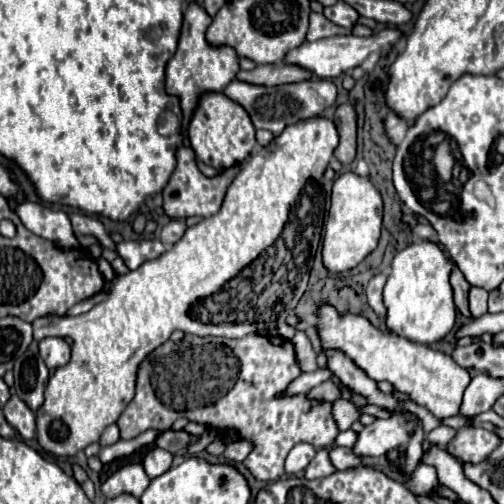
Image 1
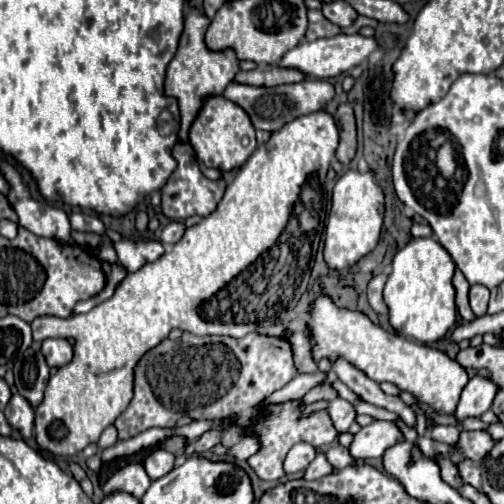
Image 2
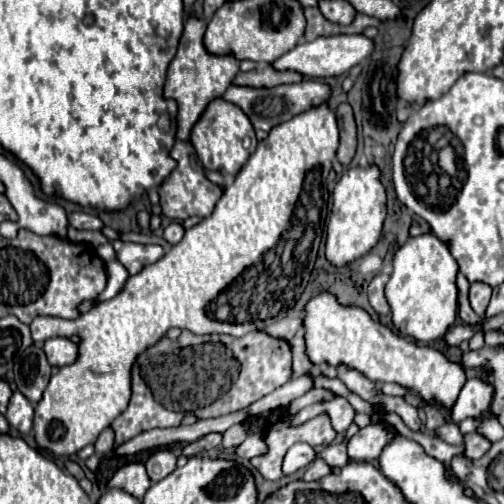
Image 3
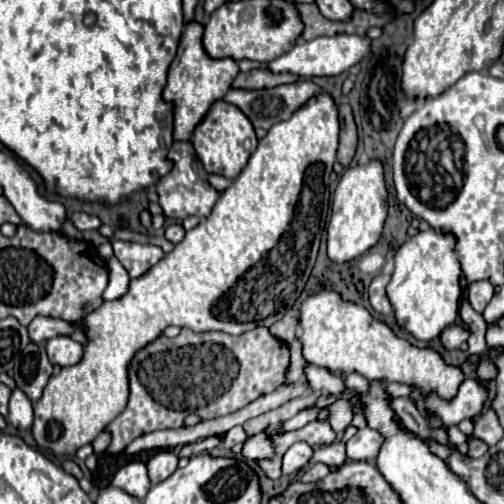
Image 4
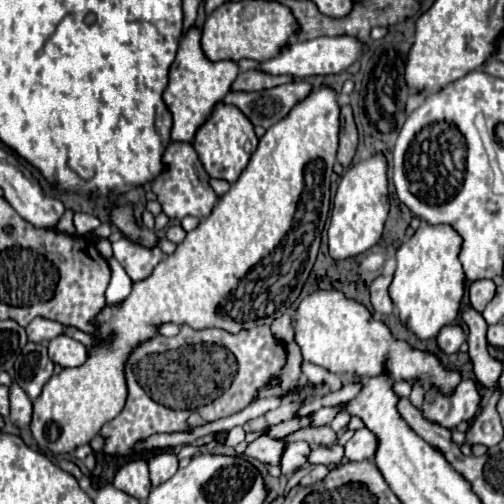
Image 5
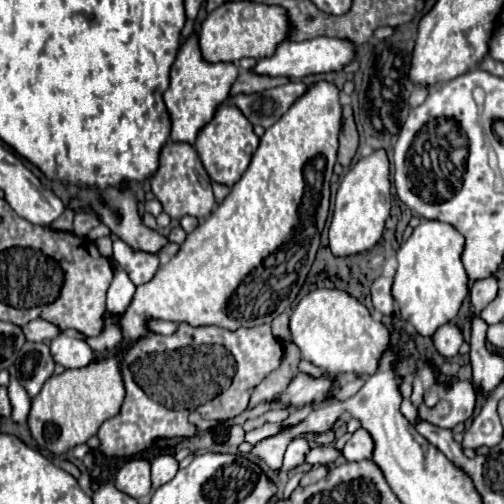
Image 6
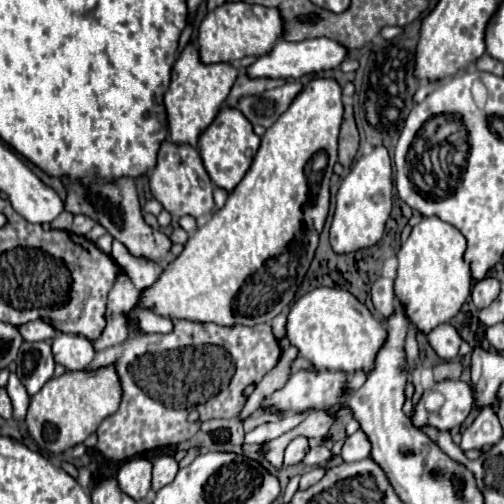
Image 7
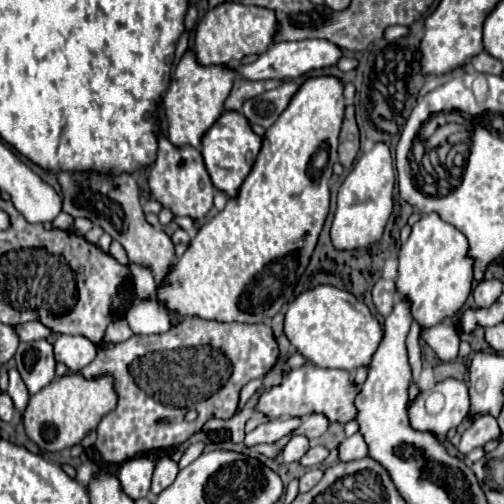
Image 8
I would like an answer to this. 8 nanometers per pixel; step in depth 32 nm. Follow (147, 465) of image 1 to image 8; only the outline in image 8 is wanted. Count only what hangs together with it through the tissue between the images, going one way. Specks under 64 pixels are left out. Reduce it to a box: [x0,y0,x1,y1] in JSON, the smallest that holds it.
[152,458,178,496]

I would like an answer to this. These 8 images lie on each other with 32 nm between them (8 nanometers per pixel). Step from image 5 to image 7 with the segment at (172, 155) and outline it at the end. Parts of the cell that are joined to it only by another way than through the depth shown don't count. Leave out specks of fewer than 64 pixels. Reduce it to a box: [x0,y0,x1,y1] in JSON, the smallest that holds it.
[150,140,214,218]

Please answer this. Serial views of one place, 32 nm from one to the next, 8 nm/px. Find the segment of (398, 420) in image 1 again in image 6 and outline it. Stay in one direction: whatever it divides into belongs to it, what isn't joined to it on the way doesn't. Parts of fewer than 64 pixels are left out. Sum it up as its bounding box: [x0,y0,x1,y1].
[342,428,372,462]

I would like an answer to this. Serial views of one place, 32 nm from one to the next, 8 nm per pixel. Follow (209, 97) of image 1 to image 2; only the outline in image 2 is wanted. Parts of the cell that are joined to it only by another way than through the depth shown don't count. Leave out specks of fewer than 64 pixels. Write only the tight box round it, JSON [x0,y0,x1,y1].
[190,96,256,174]

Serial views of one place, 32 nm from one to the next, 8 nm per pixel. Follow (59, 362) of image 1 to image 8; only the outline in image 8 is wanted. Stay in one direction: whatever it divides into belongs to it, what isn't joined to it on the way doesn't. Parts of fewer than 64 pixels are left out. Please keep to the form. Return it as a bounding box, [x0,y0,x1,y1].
[54,336,98,370]

